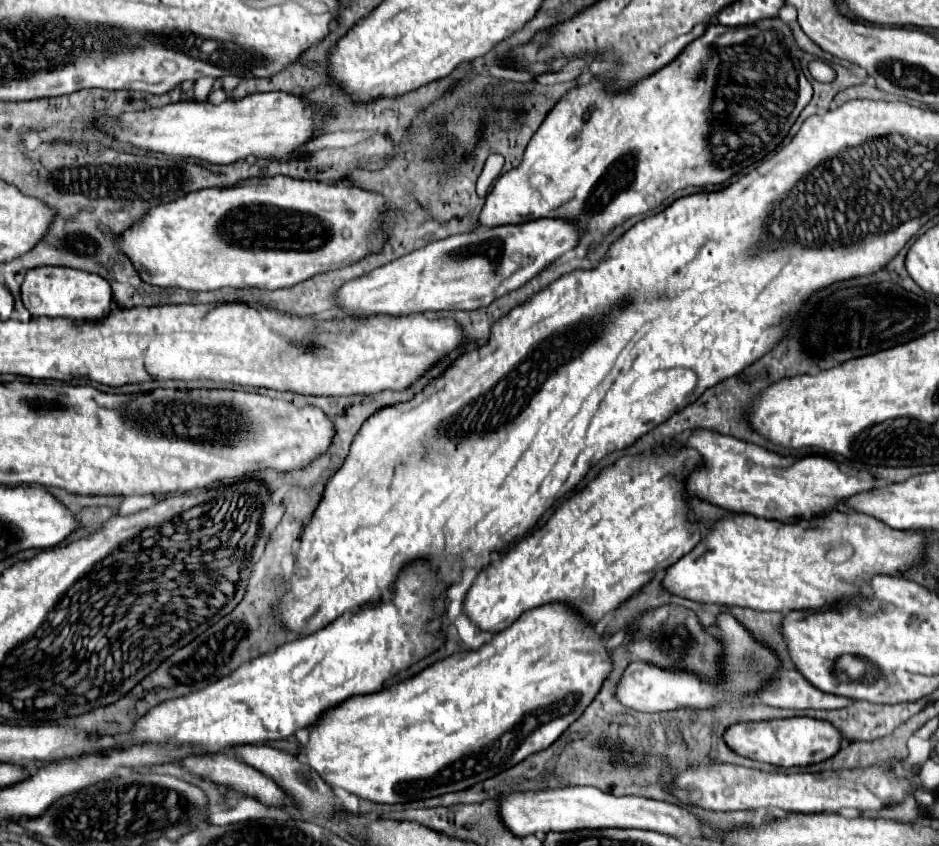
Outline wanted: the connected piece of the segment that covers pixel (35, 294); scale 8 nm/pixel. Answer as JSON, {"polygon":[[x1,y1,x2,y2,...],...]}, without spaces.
{"polygon":[[36,267,24,275,20,285,22,303,34,317,68,317,76,323,98,321,110,313,112,291,106,279,70,267]]}

